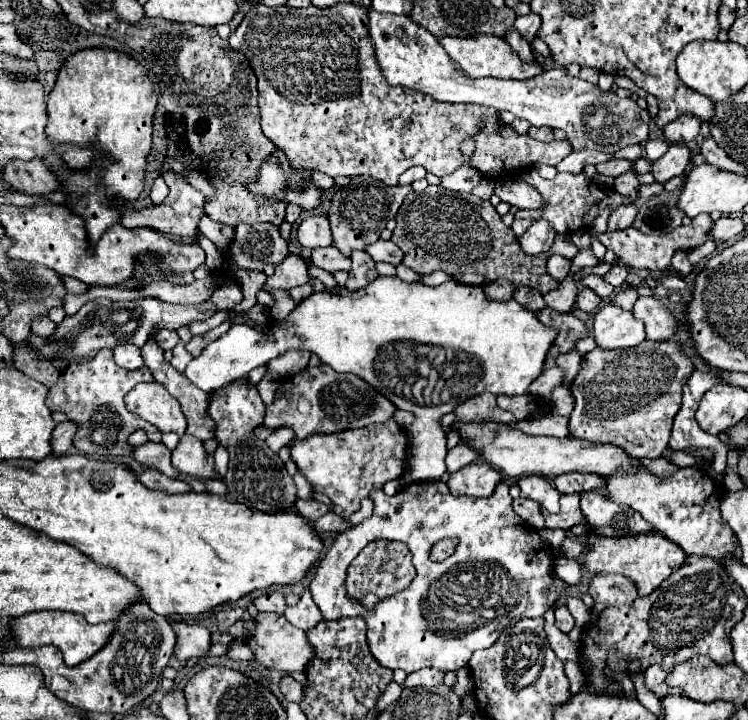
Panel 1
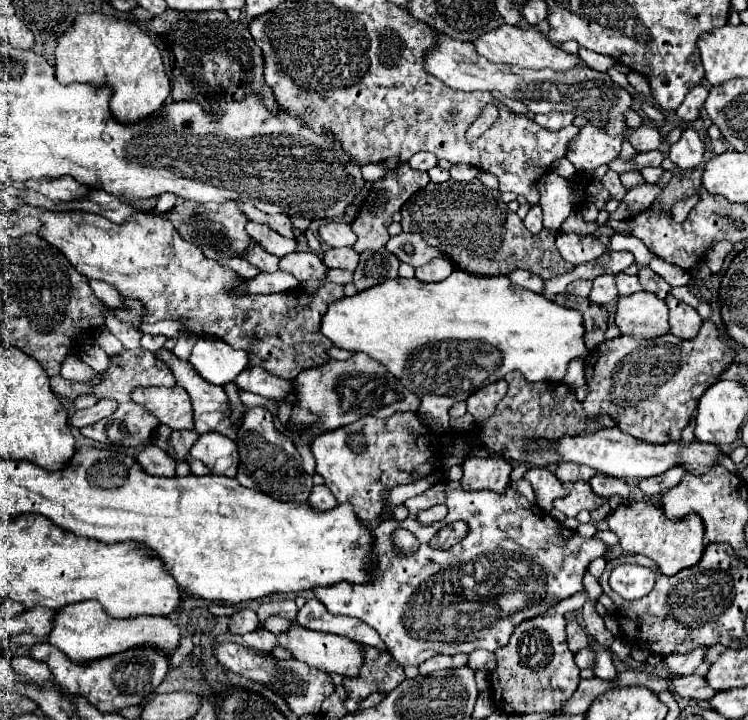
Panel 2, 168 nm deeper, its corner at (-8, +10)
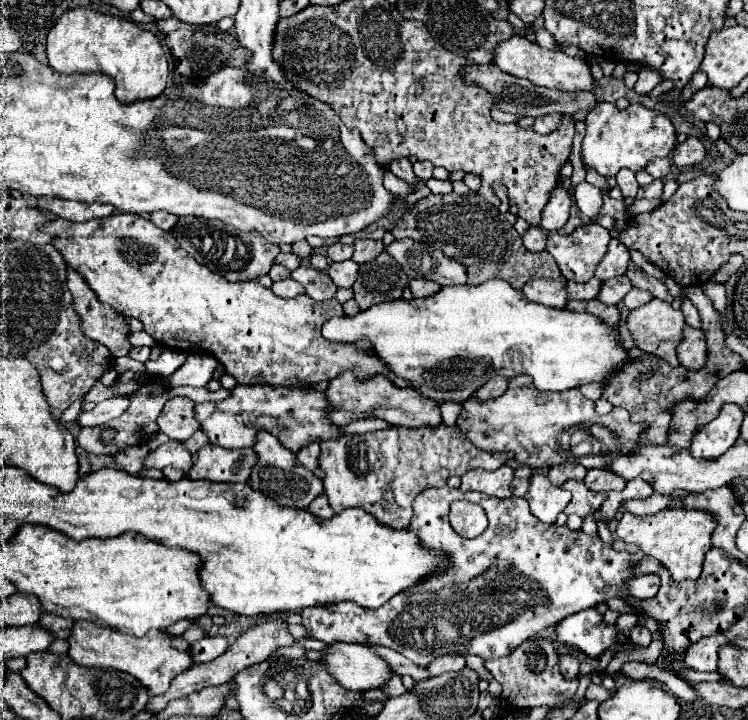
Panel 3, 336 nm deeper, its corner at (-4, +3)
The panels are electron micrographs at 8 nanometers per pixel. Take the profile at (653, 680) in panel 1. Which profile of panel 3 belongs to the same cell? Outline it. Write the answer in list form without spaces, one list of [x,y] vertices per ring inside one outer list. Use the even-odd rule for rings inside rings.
[[[720,634],[700,638],[696,644],[688,648],[684,664],[700,672],[714,672],[718,668],[718,648],[722,644],[728,644],[728,638]]]

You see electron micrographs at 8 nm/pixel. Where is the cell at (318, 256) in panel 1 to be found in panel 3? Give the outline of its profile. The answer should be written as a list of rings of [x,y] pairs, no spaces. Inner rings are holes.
[[[352,260],[332,262],[328,268],[328,276],[332,278],[332,282],[338,288],[352,288],[352,284],[356,282],[356,276],[358,276],[358,264]]]

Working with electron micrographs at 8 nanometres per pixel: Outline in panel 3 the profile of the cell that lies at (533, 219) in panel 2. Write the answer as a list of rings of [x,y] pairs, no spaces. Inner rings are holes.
[[[532,226],[522,238],[524,238],[524,246],[530,252],[542,252],[542,250],[546,250],[548,233],[540,226]]]

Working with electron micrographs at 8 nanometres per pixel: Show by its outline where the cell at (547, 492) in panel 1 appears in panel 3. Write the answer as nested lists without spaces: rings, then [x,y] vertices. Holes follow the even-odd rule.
[[[534,474],[530,478],[530,488],[524,494],[530,504],[530,512],[540,518],[544,524],[554,524],[556,516],[568,506],[570,492],[564,488],[556,488],[542,474]]]

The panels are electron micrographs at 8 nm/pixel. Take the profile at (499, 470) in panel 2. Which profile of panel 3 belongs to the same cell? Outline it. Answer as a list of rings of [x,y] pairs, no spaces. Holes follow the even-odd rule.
[[[504,464],[500,466],[496,472],[488,472],[488,470],[468,470],[462,476],[462,492],[468,490],[478,490],[484,492],[488,496],[496,496],[496,498],[510,498],[512,490],[510,490],[510,482],[514,478],[514,470]]]

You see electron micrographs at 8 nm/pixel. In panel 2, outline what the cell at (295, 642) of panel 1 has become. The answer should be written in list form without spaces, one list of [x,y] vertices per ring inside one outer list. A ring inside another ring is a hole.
[[[292,621],[292,627],[288,631],[284,631],[284,633],[278,633],[276,639],[278,639],[280,647],[284,647],[284,649],[288,649],[292,653],[294,659],[304,661],[306,665],[314,665],[320,671],[340,673],[340,675],[346,675],[346,677],[356,677],[356,673],[360,671],[360,665],[362,665],[360,645],[356,641],[350,641],[348,637],[304,629],[296,621]]]

